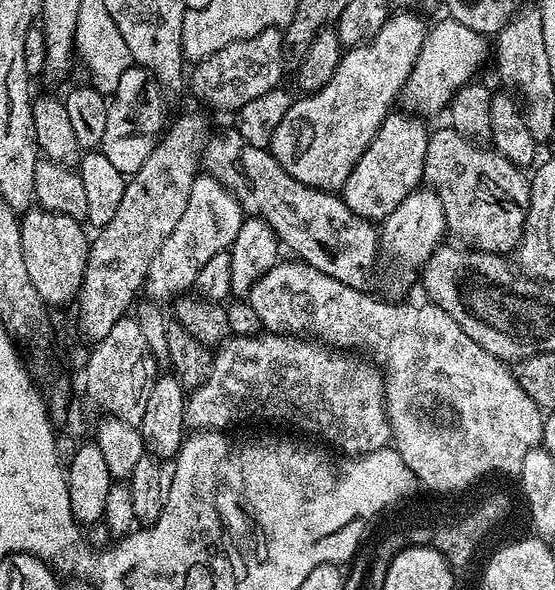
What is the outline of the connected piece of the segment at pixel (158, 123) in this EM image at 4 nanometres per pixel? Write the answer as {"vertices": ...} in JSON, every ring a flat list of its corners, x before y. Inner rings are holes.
{"vertices":[[132,66,121,74,117,90,109,96,109,122,105,122,105,138,101,145,105,158,109,158,109,162,113,162,117,170,125,174,141,170,141,166,145,166,145,158,153,154,155,144,163,135,165,121,168,119,163,100,165,101,163,89,144,68]]}

